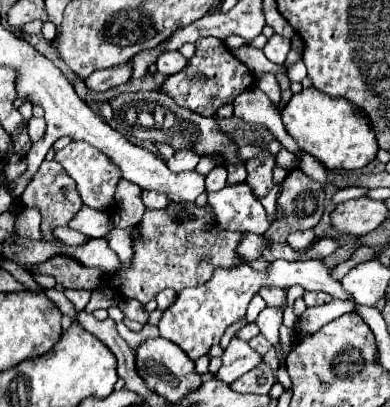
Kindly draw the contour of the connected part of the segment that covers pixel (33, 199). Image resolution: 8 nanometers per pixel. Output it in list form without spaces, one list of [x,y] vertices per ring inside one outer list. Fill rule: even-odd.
[[[44,160],[38,168],[38,172],[34,174],[34,178],[30,180],[30,184],[26,186],[26,190],[20,194],[20,204],[24,208],[38,208],[42,214],[42,240],[48,242],[60,242],[58,238],[54,238],[54,228],[58,226],[68,226],[68,222],[76,216],[76,212],[82,208],[82,198],[76,190],[76,182],[72,182],[72,178],[68,176],[68,172],[56,162],[56,160]],[[62,188],[66,188],[66,196],[62,194]]]

